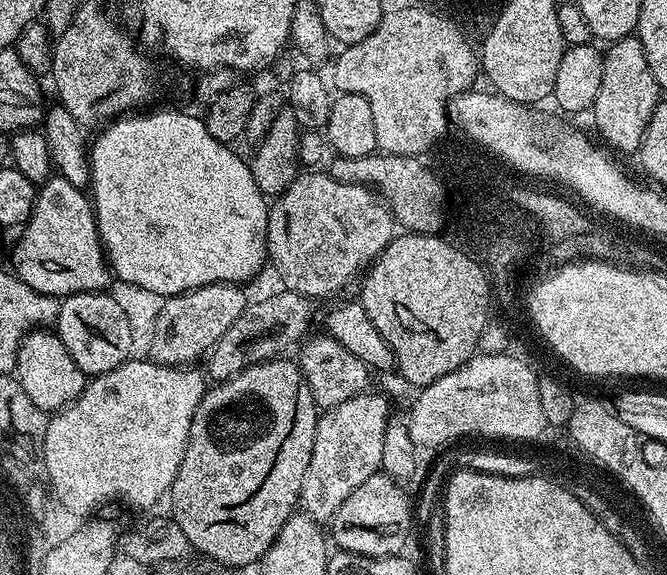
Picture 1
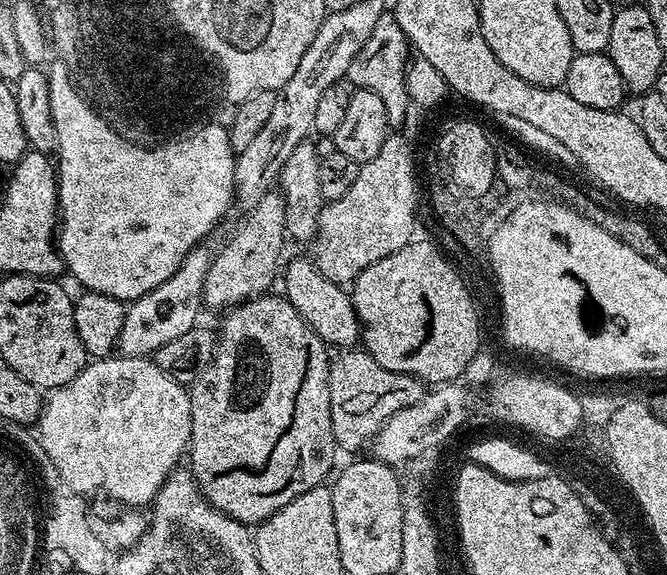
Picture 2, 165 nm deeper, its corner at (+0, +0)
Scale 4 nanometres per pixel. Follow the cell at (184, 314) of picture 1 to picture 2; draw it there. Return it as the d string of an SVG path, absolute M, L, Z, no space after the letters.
M279 191L264 195L249 212L243 213L240 229L224 244L221 252L212 257L212 265L204 283L203 307L227 310L244 304L256 296L263 296L272 283L277 283L280 264L280 250L286 241L286 206Z

